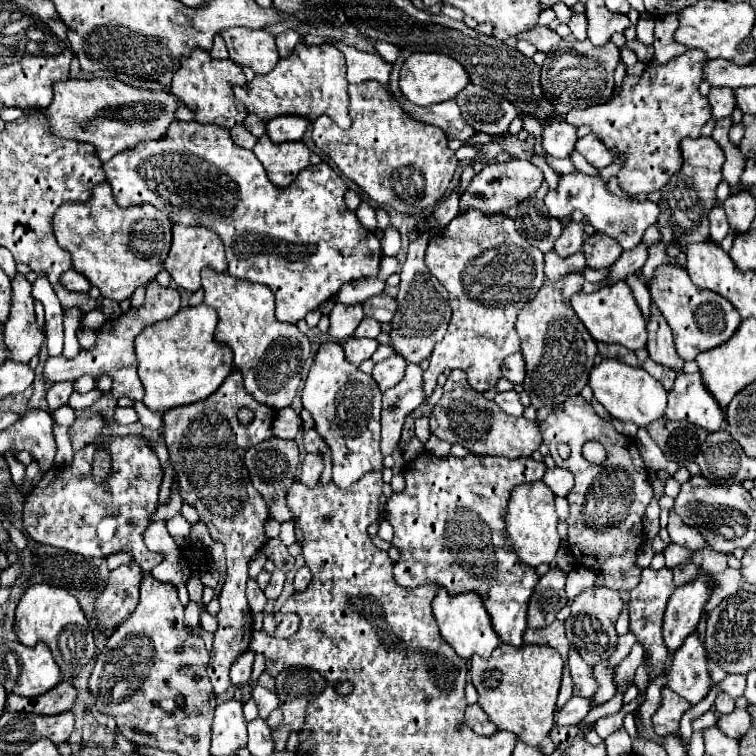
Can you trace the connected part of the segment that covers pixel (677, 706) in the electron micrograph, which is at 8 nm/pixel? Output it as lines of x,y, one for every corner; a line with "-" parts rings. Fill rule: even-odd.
664,687
662,689
662,703
656,709
656,713
652,715
652,725
656,729
658,735
668,735
668,733
676,733
682,713
688,711
692,705
680,697
678,693
674,693
672,689

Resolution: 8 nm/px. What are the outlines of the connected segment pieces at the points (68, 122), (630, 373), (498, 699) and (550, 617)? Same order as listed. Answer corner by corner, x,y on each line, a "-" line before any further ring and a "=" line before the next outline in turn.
118,79
92,81
60,81
54,83
54,101
46,109
52,133
64,139
92,143
100,161
108,161
120,151
136,147
136,143
156,141
164,137
168,125
176,119
178,99
170,91
138,89
=
602,359
602,363
590,371
588,385
592,387
594,397
604,405
604,409
612,417
620,421
632,421
638,427
648,427
652,421
660,419
666,411
668,391
642,367
632,367
618,359
=
500,645
490,659
474,655
470,659
470,679
480,695
478,705
498,725
512,731
526,745
540,747
554,725
556,697
560,689
564,659
550,647
540,645
=
558,567
550,569
544,577
540,577
530,597
528,627
532,629
546,627
556,619
556,613
568,603
564,583
566,583
566,573

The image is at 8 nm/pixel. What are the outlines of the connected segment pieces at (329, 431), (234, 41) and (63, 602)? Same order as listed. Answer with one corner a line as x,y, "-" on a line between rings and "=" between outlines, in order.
326,341
320,345
302,389
302,405
312,413
316,431
332,451
332,481
336,487
348,489
368,471
384,471
384,455
380,451
382,393
372,375
362,373
344,359
340,343
=
230,27
222,31
230,59
238,65
250,67
254,73
268,73
278,63
276,37
266,29
=
36,583
26,589
26,593
22,595
16,607
14,631
20,643
24,645
36,645
38,641
46,643
66,681
74,679
96,651
92,625
84,617
84,611
80,609
80,603
76,601
76,597
62,587
54,587
48,583

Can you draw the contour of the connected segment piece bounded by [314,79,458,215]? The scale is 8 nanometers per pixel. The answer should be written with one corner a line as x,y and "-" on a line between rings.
370,79
362,83
350,83
348,91
350,91
352,127
342,131
336,127
336,123
332,123
332,119
322,115
320,119
314,121
316,147
322,149
336,163
336,167
348,179
352,179
362,191
366,191
370,199
376,201
378,205
388,205
398,213
424,215
428,207
432,207
436,201
442,199
458,165
454,151
448,147
446,133
436,125
428,125
408,117
380,81

